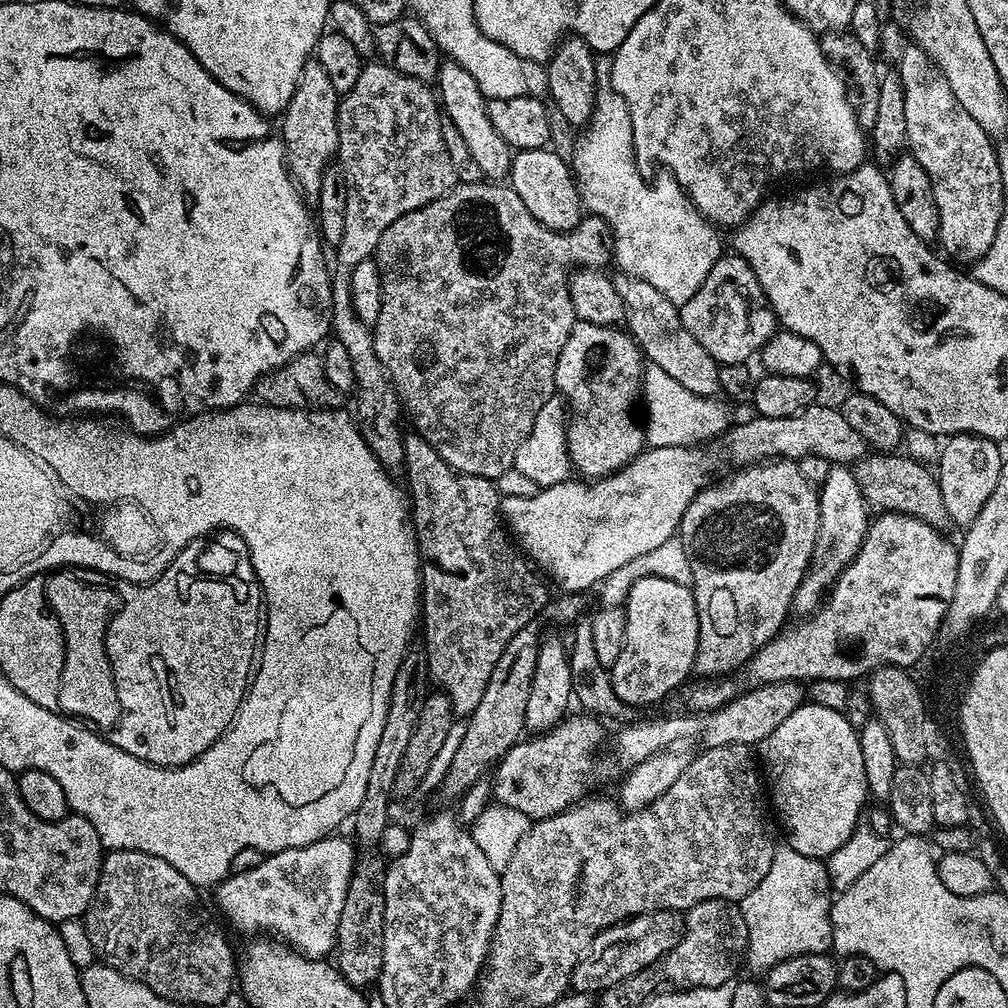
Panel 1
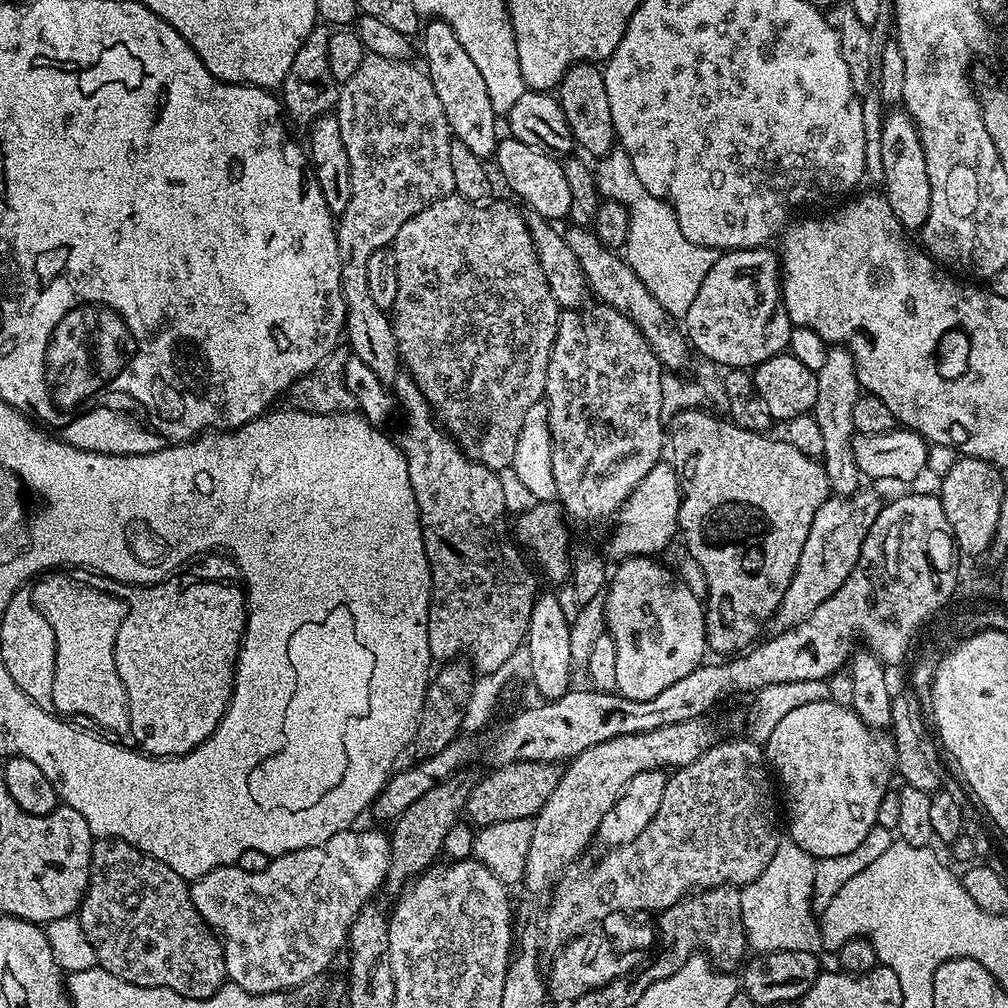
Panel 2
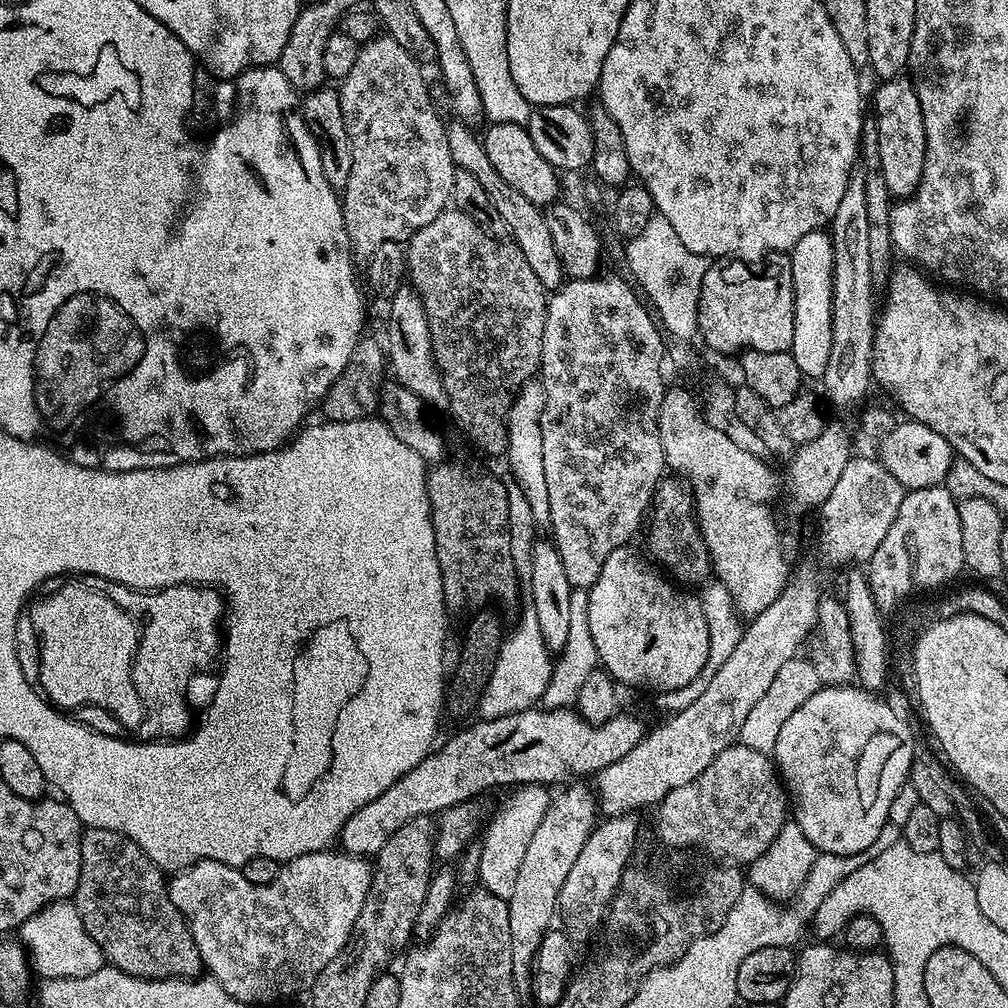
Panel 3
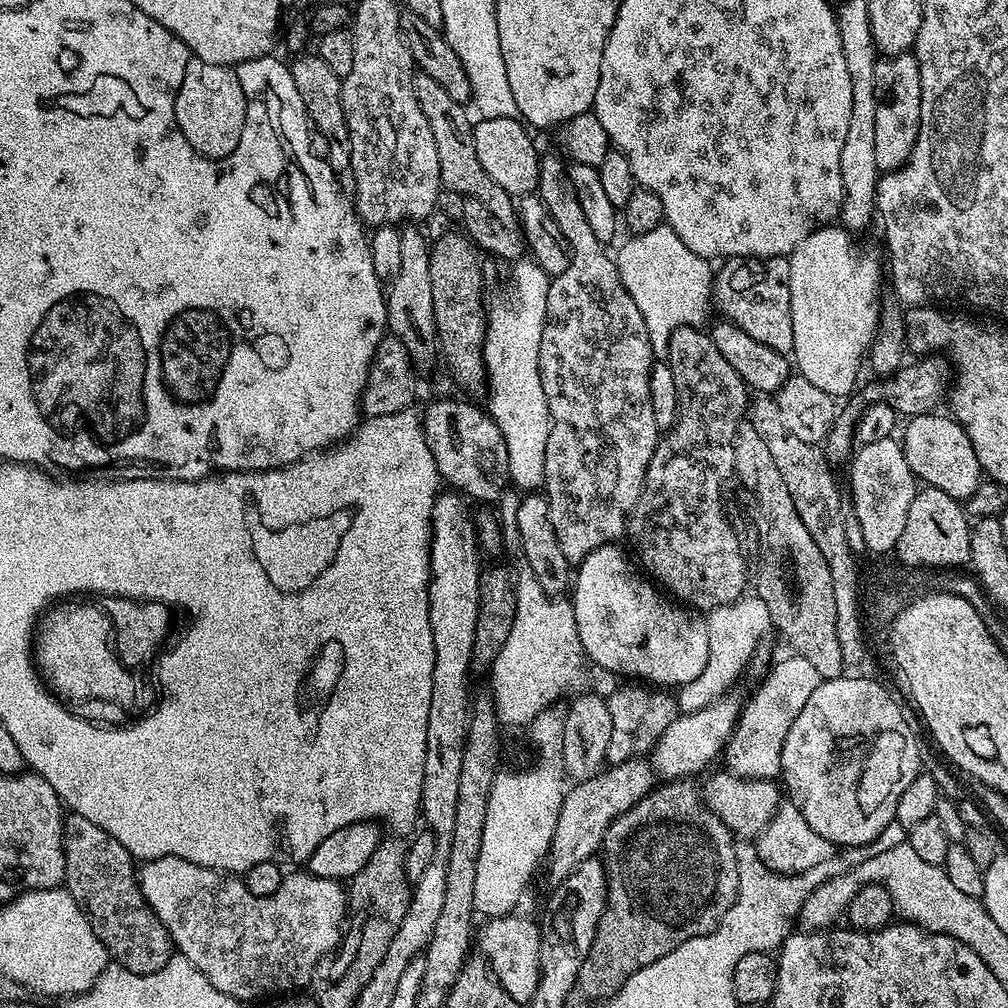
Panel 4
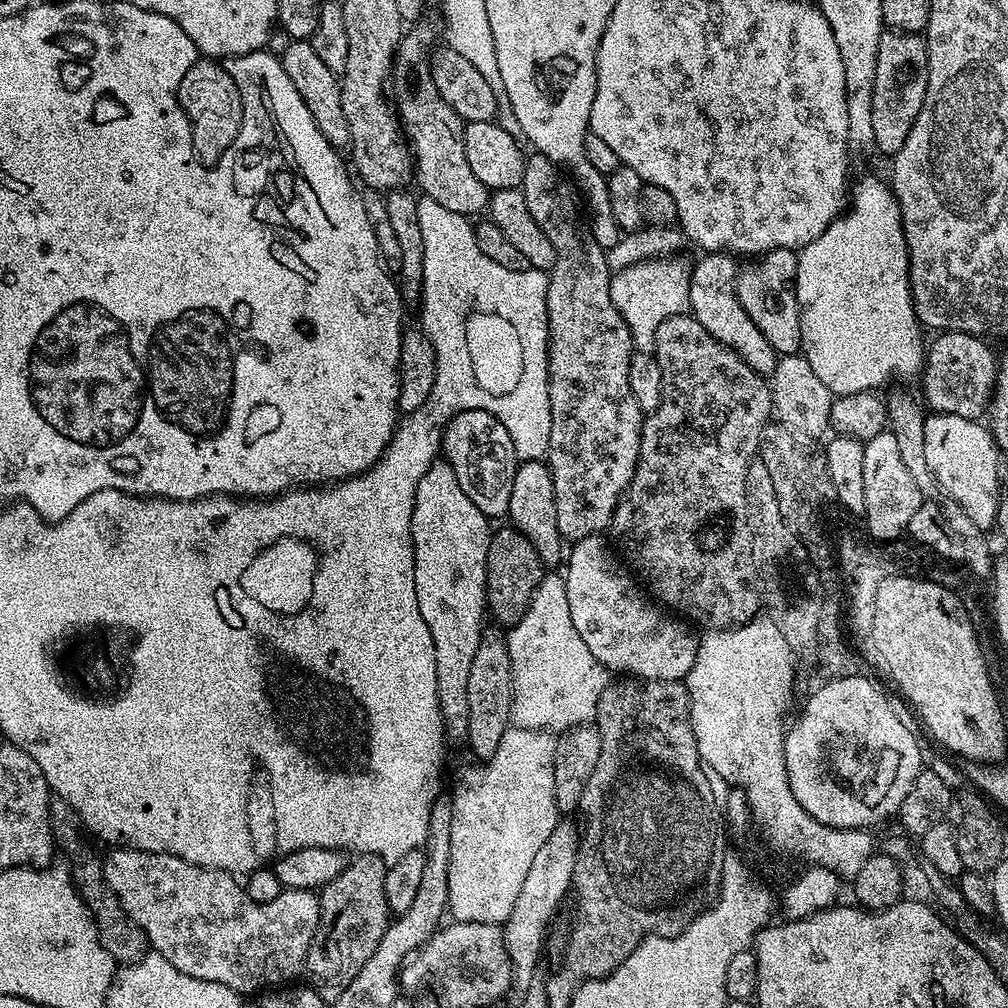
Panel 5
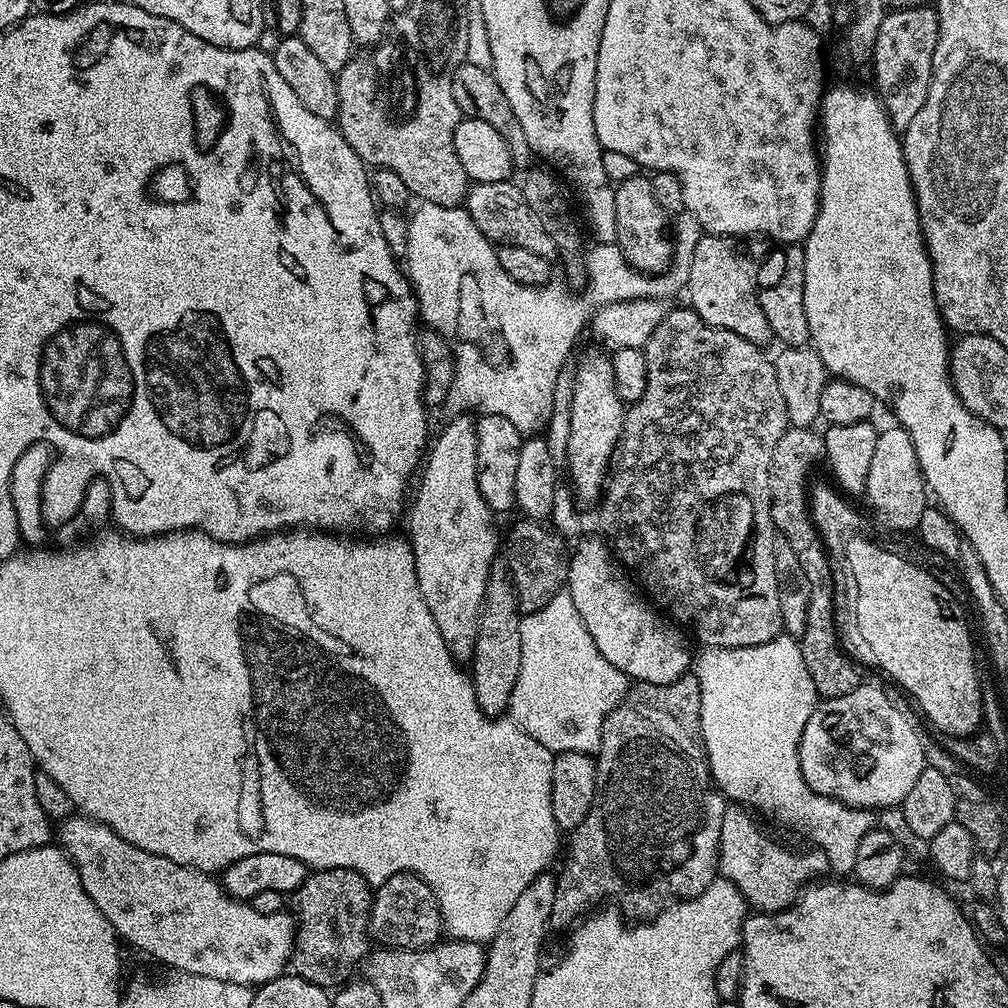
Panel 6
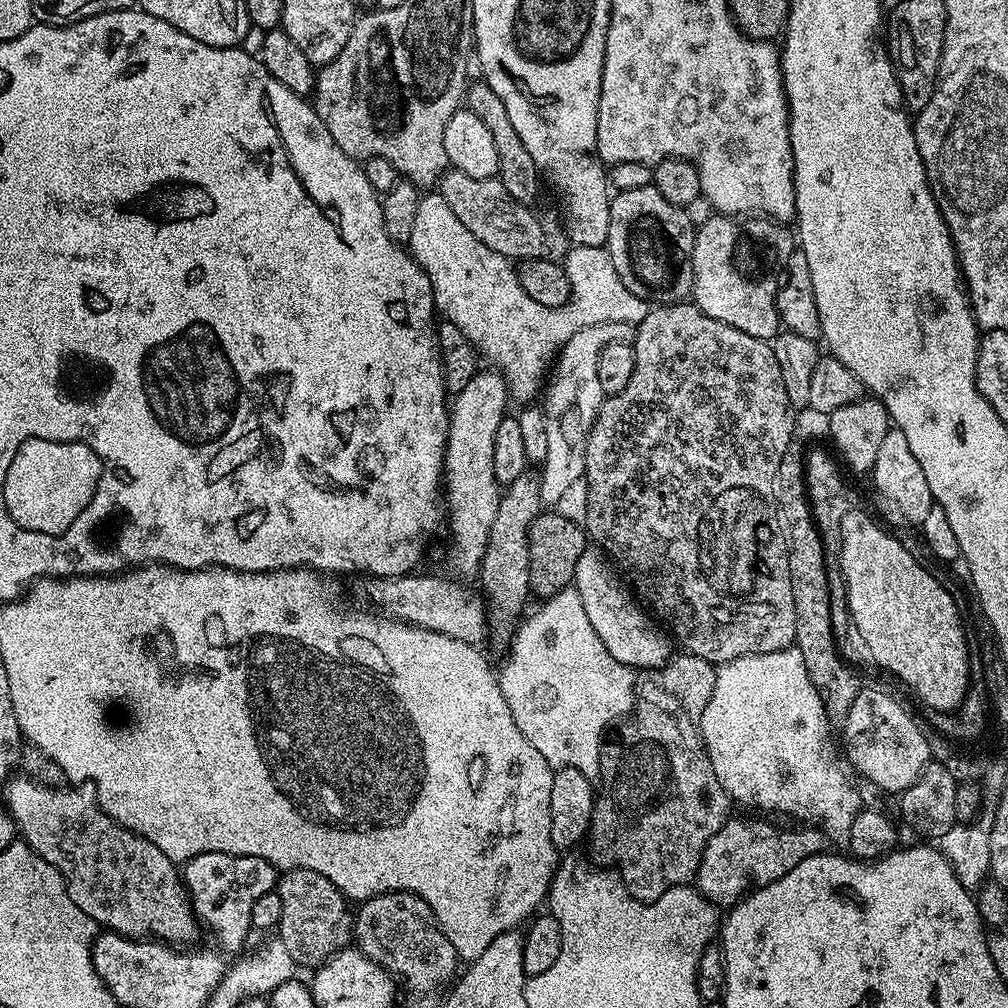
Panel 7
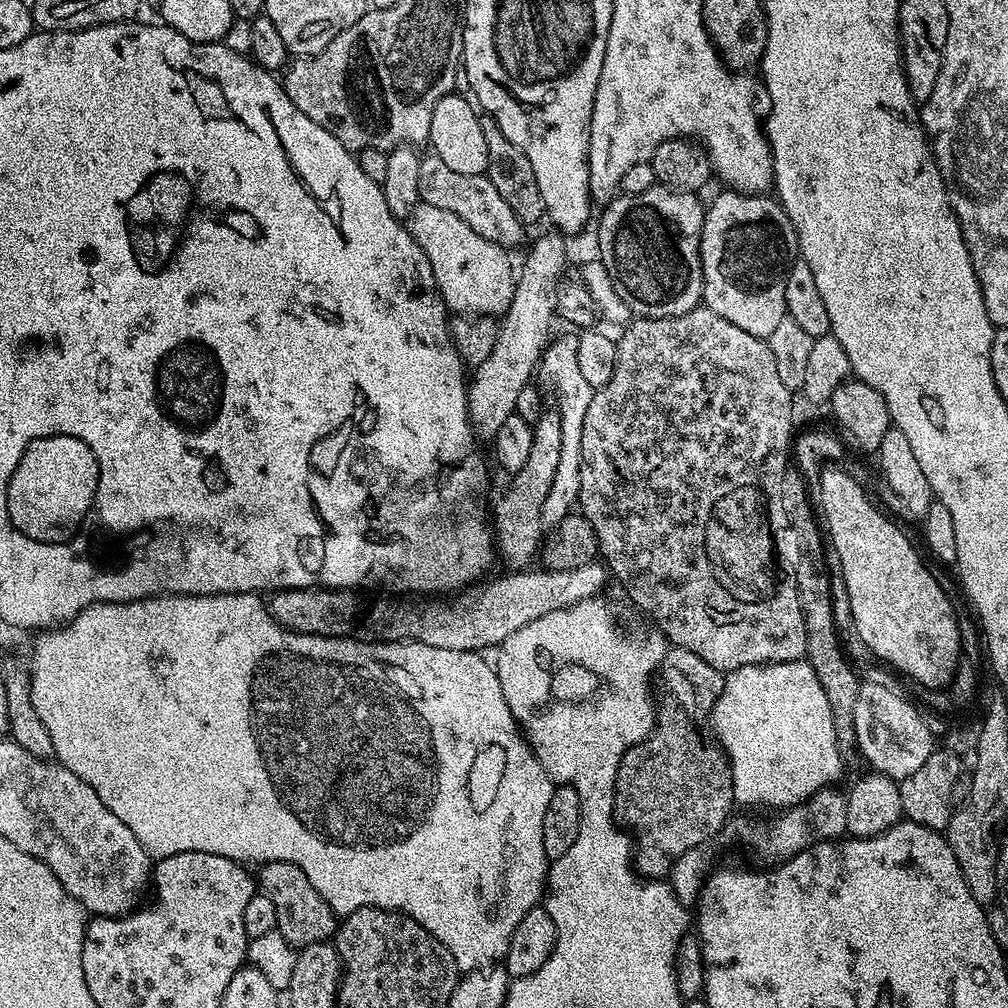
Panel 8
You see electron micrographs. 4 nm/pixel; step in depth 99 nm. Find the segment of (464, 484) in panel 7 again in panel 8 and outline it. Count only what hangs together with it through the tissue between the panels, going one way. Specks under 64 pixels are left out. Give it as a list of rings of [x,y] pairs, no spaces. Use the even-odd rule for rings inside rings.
[[[560,234],[551,235],[538,237],[533,242],[524,265],[521,268],[519,265],[515,277],[516,289],[507,312],[503,313],[499,321],[494,350],[490,350],[490,358],[486,358],[486,362],[482,362],[482,366],[471,373],[468,384],[468,417],[472,420],[477,437],[496,437],[498,426],[502,426],[506,418],[514,415],[518,393],[533,379],[532,372],[534,376],[544,349],[548,347],[553,335],[554,289],[557,287],[556,279],[564,272],[564,259],[568,252],[564,249],[565,237]]]

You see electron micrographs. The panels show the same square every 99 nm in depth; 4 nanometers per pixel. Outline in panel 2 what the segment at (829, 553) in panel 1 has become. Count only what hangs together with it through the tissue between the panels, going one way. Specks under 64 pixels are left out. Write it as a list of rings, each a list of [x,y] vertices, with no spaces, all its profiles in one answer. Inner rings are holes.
[[[834,346],[825,351],[823,364],[816,377],[818,393],[812,415],[822,433],[823,454],[820,461],[826,470],[829,489],[838,496],[851,496],[862,483],[860,471],[854,462],[852,444],[852,437],[856,434],[853,426],[854,403],[862,394],[857,380],[856,364],[846,348]]]

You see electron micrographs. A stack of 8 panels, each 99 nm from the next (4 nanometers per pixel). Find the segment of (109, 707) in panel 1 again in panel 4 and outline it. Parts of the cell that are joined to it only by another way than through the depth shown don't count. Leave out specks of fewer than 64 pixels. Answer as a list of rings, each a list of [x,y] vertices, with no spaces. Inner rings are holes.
[[[76,602],[49,607],[34,629],[34,663],[41,677],[65,701],[101,700],[120,708],[130,707],[136,700],[136,680],[132,677],[133,669],[116,651],[108,613],[97,605],[95,608],[92,604],[72,603]]]

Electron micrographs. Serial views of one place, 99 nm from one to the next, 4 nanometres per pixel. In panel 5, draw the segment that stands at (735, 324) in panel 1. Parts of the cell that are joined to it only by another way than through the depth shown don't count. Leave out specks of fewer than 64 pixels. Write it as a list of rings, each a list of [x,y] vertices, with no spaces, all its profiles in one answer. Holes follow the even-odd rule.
[[[775,248],[773,252],[761,255],[753,264],[739,269],[736,274],[736,297],[742,302],[742,310],[750,314],[754,326],[766,334],[766,342],[774,346],[780,356],[794,356],[800,352],[800,307],[796,301],[796,275],[798,274],[798,256],[793,249]]]

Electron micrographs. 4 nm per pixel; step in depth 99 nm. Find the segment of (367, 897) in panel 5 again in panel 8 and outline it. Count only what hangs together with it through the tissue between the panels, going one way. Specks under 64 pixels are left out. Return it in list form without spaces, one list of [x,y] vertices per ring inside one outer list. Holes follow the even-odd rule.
[[[269,860],[268,863],[259,865],[258,888],[270,902],[274,902],[274,910],[278,913],[276,931],[286,938],[286,942],[299,950],[311,944],[323,944],[335,937],[338,927],[337,913],[333,912],[330,905],[310,886],[310,878],[298,870],[290,862]]]

